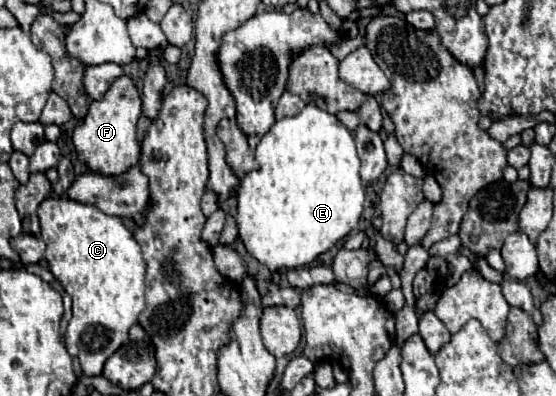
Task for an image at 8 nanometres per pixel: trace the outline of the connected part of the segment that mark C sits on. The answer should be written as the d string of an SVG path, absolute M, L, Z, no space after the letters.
M53 196L39 204L37 214L41 220L41 238L47 244L45 260L49 270L73 300L73 316L65 332L65 348L81 362L85 376L97 376L101 374L105 360L125 342L129 328L137 324L137 316L145 310L145 260L141 248L131 238L131 232L121 218L107 216L97 206Z

